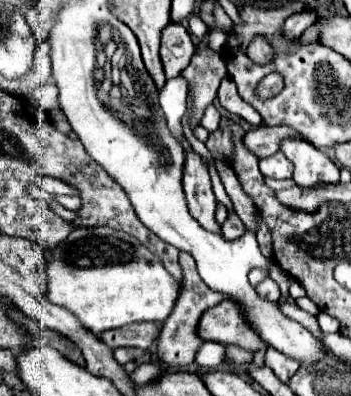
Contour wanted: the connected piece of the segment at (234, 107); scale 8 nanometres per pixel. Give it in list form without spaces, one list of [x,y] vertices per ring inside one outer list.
[[[225,77],[219,85],[219,91],[217,91],[217,97],[219,97],[219,103],[233,115],[239,115],[243,117],[247,123],[259,127],[261,125],[261,117],[257,117],[257,111],[245,103],[241,99],[241,95],[237,93],[237,87],[233,85],[233,81],[229,81],[229,77]]]

